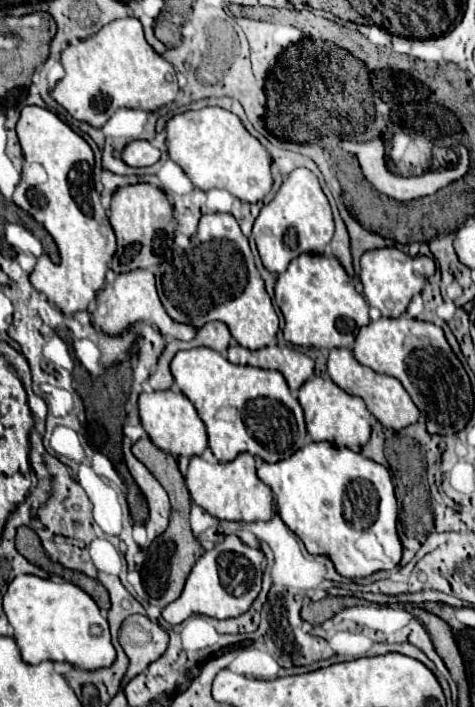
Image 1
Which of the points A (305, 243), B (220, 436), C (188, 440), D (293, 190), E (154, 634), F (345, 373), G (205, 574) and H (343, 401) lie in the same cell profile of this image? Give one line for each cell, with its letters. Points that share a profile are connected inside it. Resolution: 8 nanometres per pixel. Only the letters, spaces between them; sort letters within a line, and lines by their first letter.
A D
B
C
E
F
G
H

